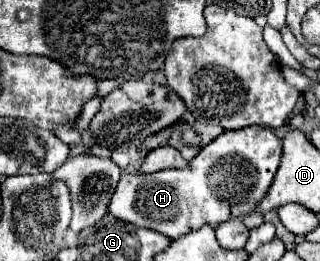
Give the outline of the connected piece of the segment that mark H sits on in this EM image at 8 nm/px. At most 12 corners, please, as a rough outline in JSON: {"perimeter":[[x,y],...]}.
{"perimeter":[[271,128],[225,130],[183,170],[123,172],[107,212],[179,238],[253,212]]}

